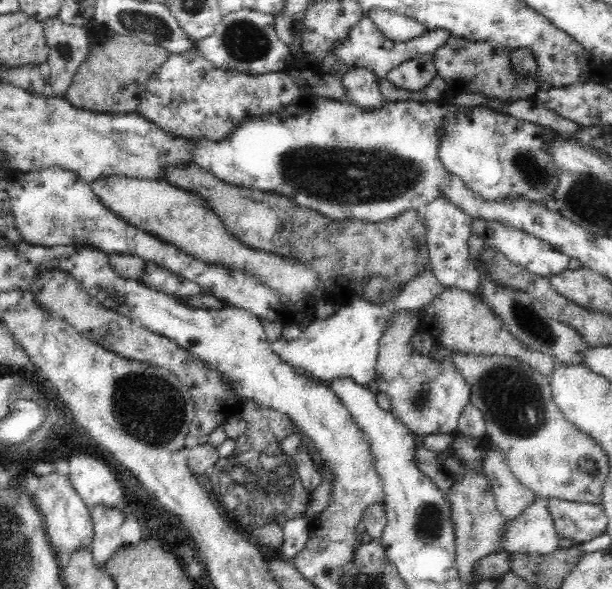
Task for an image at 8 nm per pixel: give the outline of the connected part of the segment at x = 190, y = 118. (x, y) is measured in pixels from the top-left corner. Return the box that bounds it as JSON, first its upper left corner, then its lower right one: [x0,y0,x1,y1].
[137,47,304,142]

